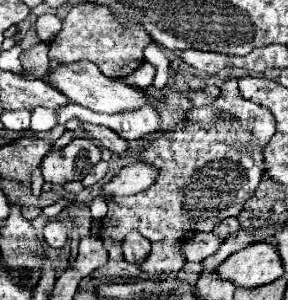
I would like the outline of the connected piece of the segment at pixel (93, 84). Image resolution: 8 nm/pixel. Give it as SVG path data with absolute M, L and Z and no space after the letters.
M77 61L77 63L69 63L69 65L59 65L57 69L47 71L45 79L49 83L53 83L65 97L69 97L69 101L73 101L77 105L83 105L83 107L87 107L91 111L97 111L97 113L109 113L109 115L127 113L127 111L137 111L137 109L141 109L145 105L153 107L159 113L167 111L167 103L163 99L153 97L151 91L131 87L123 79L105 77L101 73L101 69L91 61Z

